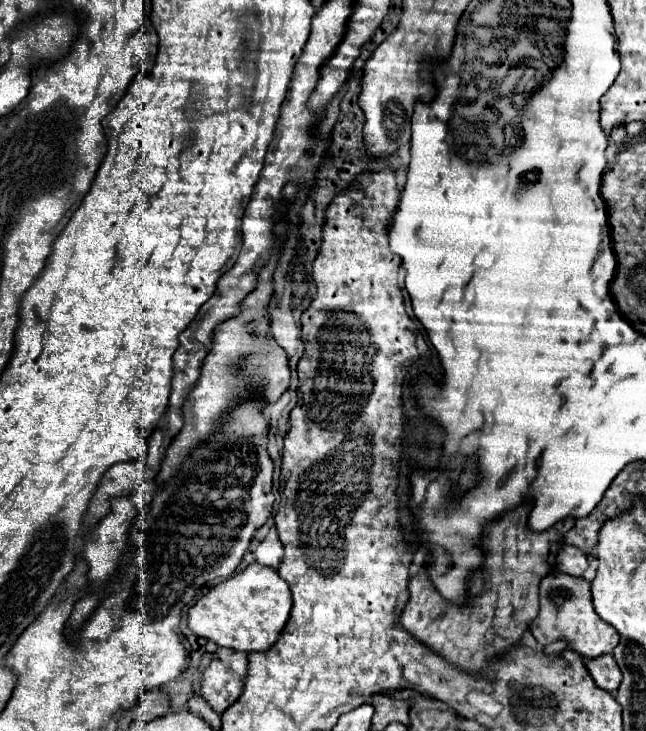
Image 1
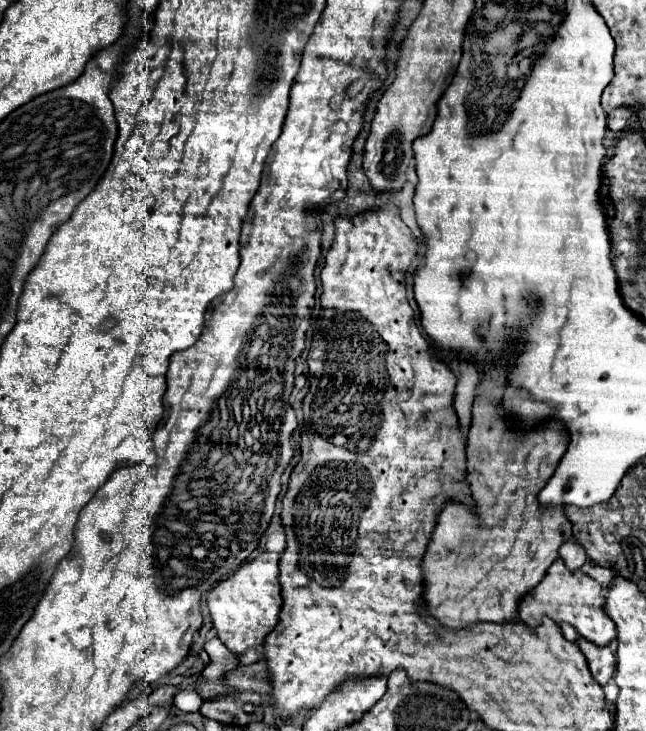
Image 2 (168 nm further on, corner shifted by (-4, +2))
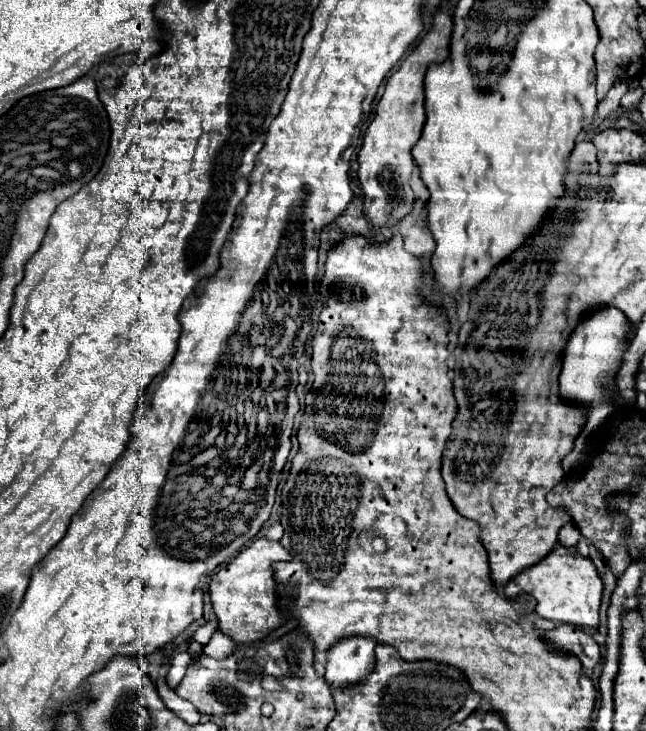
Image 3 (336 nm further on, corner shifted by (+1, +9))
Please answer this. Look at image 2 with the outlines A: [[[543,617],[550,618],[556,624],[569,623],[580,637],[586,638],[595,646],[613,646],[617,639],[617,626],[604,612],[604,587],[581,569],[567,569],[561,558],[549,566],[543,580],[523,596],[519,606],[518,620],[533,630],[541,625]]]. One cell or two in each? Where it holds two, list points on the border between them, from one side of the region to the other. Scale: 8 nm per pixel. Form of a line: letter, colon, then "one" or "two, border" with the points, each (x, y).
A: one

